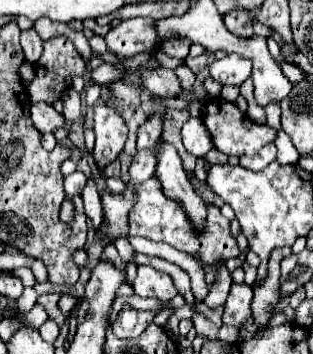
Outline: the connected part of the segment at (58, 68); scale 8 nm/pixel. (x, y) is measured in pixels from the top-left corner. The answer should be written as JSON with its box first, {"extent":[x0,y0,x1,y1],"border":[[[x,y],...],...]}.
{"extent":[26,37,84,103],"border":[[[64,37],[44,41],[44,53],[36,63],[36,79],[26,87],[32,103],[54,103],[70,87],[74,75],[84,75],[84,59]]]}

